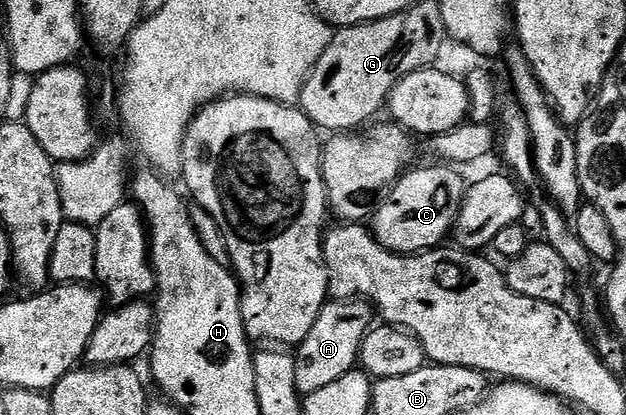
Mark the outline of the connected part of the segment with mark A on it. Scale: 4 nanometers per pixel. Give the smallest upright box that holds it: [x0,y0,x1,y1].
[296,300,376,396]

